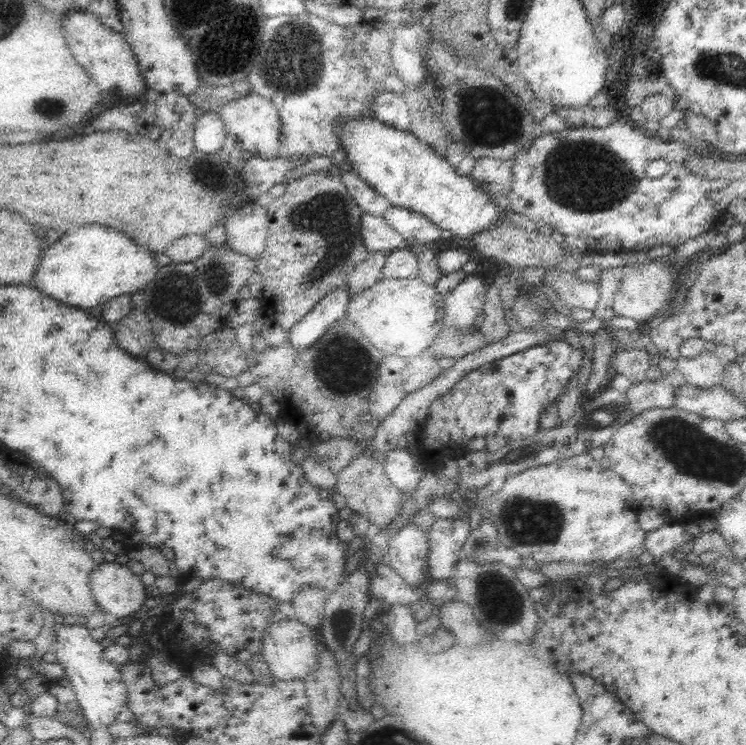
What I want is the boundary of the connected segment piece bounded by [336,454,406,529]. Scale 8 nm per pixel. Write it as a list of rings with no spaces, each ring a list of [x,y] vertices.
[[[364,454],[355,457],[346,468],[338,472],[336,487],[337,492],[346,499],[346,513],[366,515],[373,523],[373,529],[388,526],[388,521],[401,512],[400,506],[406,496],[397,492],[386,479],[382,459]]]

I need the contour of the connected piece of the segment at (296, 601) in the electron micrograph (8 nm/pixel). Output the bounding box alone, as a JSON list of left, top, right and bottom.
[291,585,328,630]

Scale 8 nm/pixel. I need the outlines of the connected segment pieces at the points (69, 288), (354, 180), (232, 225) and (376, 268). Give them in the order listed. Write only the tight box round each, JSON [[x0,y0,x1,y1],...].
[[34,226,158,310],[341,170,392,216],[225,201,268,258],[346,252,388,299]]

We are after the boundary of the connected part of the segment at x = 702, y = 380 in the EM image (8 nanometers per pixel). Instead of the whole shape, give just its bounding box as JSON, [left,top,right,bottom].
[676,353,724,389]

